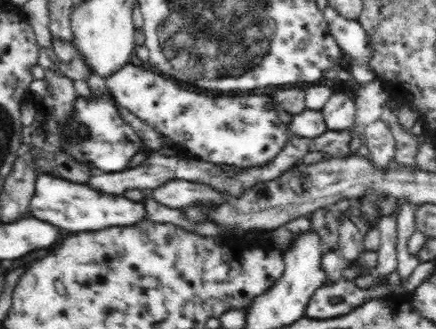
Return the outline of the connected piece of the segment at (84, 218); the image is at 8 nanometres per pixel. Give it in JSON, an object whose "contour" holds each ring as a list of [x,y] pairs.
{"contour":[[[46,173],[37,176],[34,196],[30,199],[29,211],[32,217],[46,221],[66,232],[104,230],[110,226],[134,226],[147,219],[145,206],[140,202],[132,202],[122,196],[110,196],[106,192],[92,190],[90,185],[70,182]]]}

